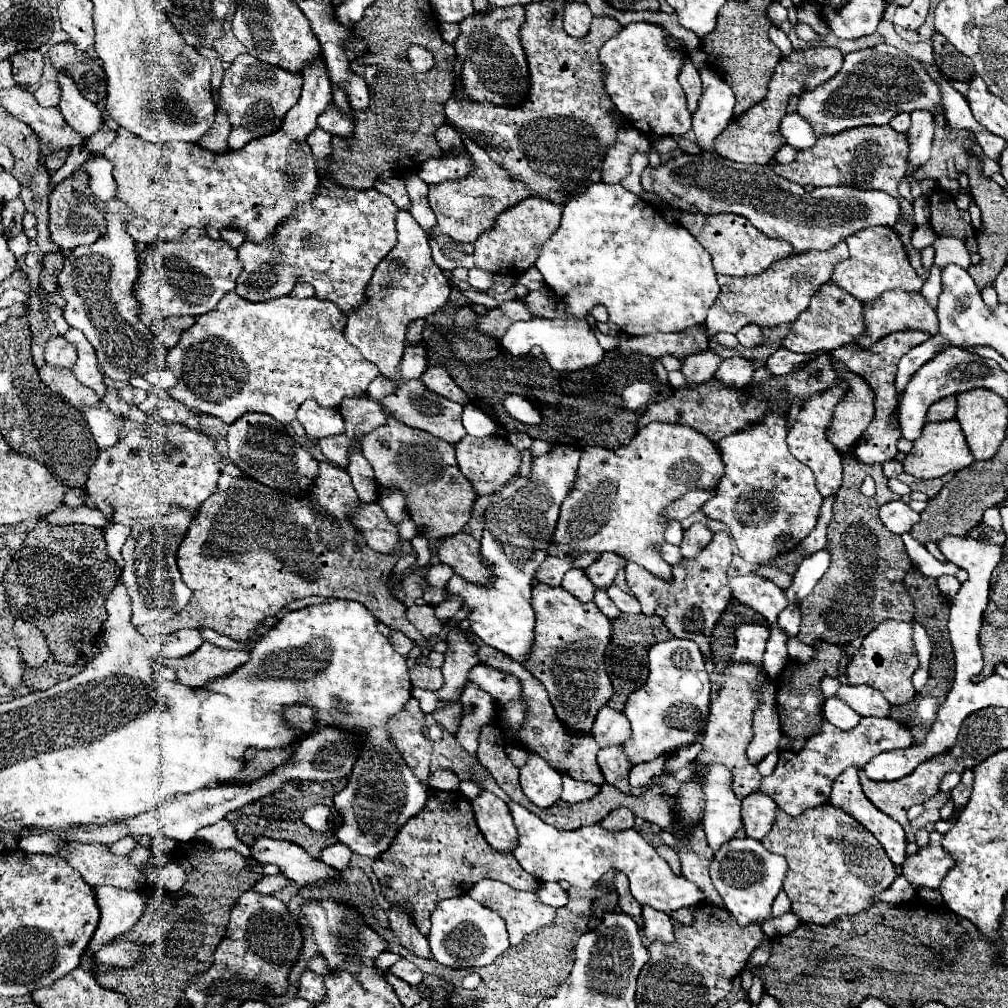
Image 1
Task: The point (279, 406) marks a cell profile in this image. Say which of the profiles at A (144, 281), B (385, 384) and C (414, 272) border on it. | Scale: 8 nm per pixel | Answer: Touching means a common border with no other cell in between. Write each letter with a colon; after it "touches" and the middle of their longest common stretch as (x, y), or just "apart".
A: touches (217, 304)
B: touches (370, 382)
C: touches (357, 348)

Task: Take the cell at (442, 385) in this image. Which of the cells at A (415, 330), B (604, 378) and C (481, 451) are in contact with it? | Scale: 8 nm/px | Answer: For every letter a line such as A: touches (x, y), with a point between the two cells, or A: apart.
A: apart
B: touches (452, 379)
C: apart

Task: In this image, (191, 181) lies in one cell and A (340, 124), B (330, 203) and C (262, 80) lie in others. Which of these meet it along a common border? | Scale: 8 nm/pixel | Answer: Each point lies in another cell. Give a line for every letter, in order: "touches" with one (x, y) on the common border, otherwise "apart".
A: touches (322, 113)
B: touches (289, 218)
C: touches (279, 124)

